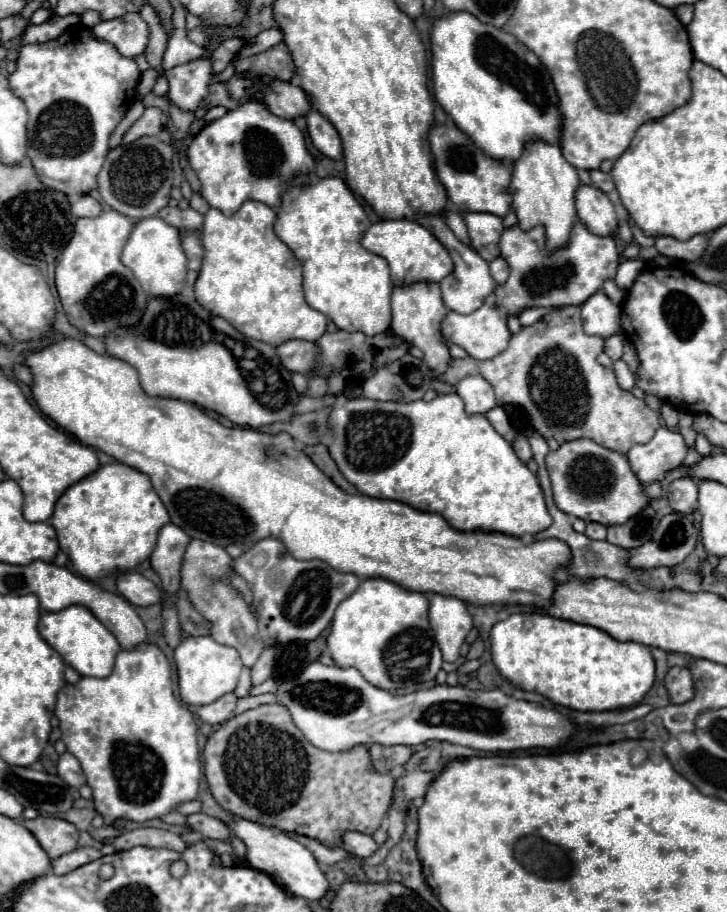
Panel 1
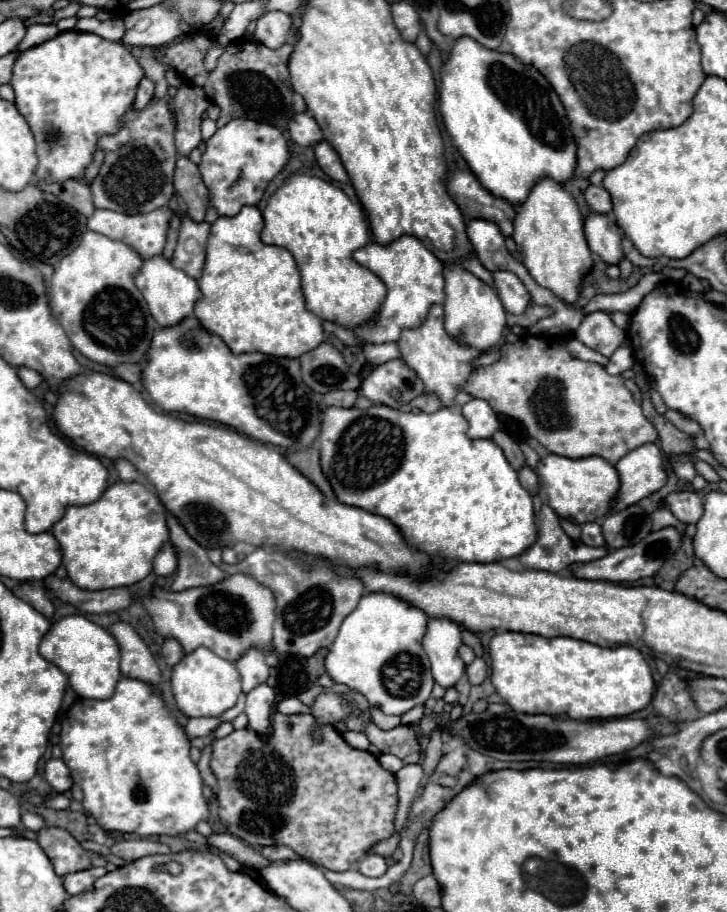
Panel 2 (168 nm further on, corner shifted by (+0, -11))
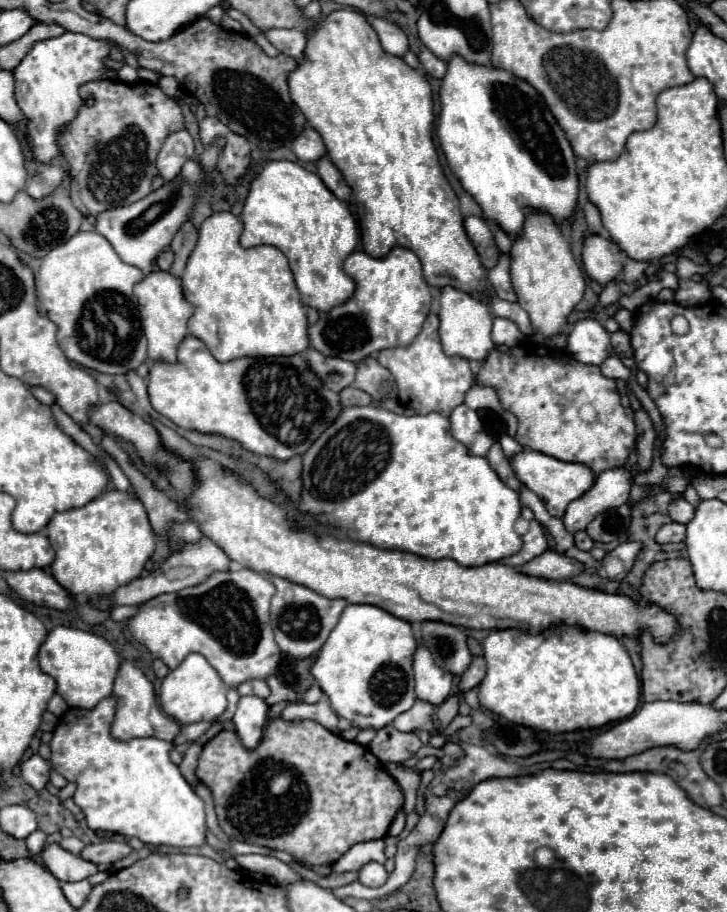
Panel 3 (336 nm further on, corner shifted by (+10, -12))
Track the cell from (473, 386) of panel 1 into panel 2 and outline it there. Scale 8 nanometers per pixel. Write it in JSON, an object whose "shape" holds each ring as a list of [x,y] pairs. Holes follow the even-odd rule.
{"shape":[[[470,399],[462,407],[462,415],[468,419],[470,439],[490,439],[498,429],[498,417],[484,399]]]}

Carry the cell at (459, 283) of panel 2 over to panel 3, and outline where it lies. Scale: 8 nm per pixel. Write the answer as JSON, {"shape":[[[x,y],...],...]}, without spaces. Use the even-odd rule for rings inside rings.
{"shape":[[[444,288],[440,292],[440,338],[444,352],[448,356],[460,356],[466,360],[478,360],[482,362],[488,352],[494,348],[494,342],[490,338],[492,330],[492,316],[488,312],[488,306],[474,296],[454,290],[454,288]]]}

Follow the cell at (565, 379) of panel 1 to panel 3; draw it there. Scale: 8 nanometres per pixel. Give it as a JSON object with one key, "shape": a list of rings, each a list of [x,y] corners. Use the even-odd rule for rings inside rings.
{"shape":[[[538,344],[516,346],[510,352],[492,350],[492,356],[488,354],[488,358],[482,364],[482,370],[478,374],[478,384],[492,386],[498,392],[502,408],[518,418],[516,440],[524,448],[554,456],[564,462],[580,462],[588,466],[594,474],[624,466],[626,458],[636,448],[634,410],[624,408],[620,404],[616,380],[602,376],[598,366],[586,366],[574,360],[562,360],[556,354],[552,354],[548,348]]]}

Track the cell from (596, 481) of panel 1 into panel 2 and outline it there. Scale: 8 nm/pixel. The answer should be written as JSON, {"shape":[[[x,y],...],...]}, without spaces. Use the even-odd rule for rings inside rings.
{"shape":[[[550,453],[538,463],[536,469],[542,479],[548,505],[556,511],[558,517],[576,525],[584,525],[612,513],[618,491],[620,491],[620,475],[602,457],[592,455],[582,459],[570,459],[570,457],[560,457]]]}

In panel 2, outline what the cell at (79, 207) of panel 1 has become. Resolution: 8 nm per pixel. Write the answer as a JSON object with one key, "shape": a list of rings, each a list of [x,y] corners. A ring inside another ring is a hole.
{"shape":[[[166,207],[146,215],[122,215],[108,209],[96,209],[94,215],[88,217],[86,227],[110,239],[128,243],[138,251],[140,257],[146,259],[162,253],[170,217],[172,211]]]}

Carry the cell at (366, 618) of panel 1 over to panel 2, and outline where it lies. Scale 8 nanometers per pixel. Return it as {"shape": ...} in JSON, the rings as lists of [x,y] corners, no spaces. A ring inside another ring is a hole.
{"shape":[[[366,593],[362,595],[358,607],[342,621],[338,637],[332,643],[330,653],[326,657],[326,673],[336,683],[344,683],[350,689],[362,693],[370,701],[370,705],[382,707],[384,713],[402,715],[412,707],[424,703],[434,687],[430,661],[422,649],[426,623],[428,623],[428,615],[422,609],[414,607],[412,603],[390,593]]]}

